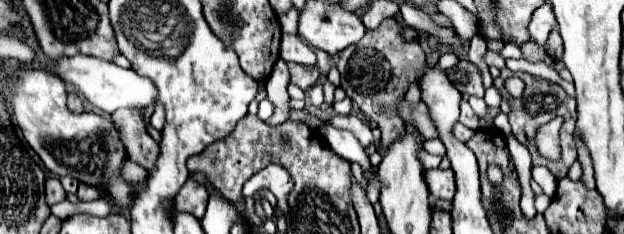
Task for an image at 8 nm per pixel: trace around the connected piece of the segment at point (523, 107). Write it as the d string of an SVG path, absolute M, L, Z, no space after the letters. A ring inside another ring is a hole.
M511 73L511 75L519 77L519 79L525 83L525 91L523 91L523 95L521 95L519 99L509 97L509 103L511 103L511 109L513 109L511 115L509 115L509 123L511 123L513 135L517 137L519 143L523 143L523 145L529 149L529 153L531 153L531 157L533 157L533 165L545 165L545 167L549 167L549 171L551 171L557 179L565 177L565 175L567 175L567 169L571 167L571 163L549 161L549 159L541 157L541 155L537 153L535 135L537 135L537 131L539 131L541 125L549 123L549 121L555 119L557 115L561 115L561 117L567 119L567 125L569 125L569 129L571 129L571 133L573 133L573 125L575 125L575 117L577 117L577 113L575 113L575 99L569 97L569 95L563 91L563 87L557 85L557 83L545 81L545 79L541 79L541 77L533 77L533 75L529 75L529 73Z

